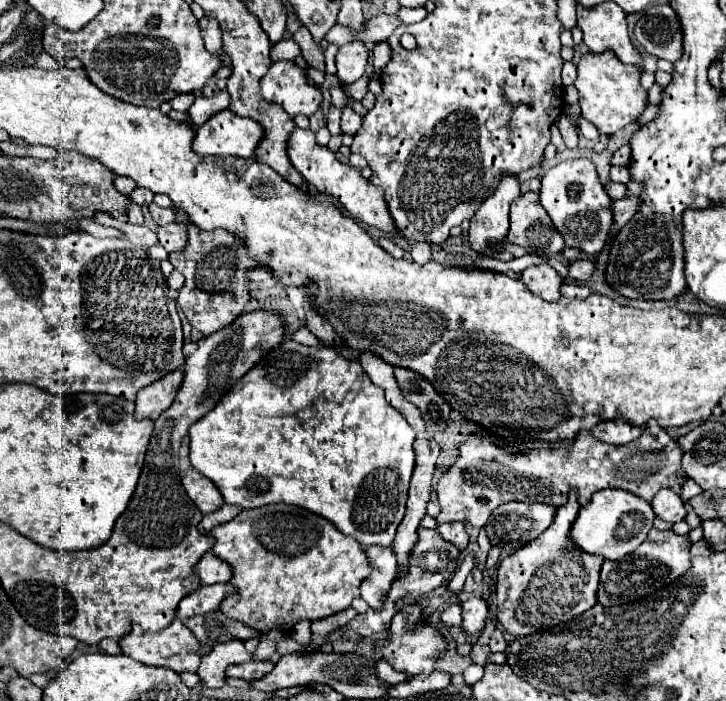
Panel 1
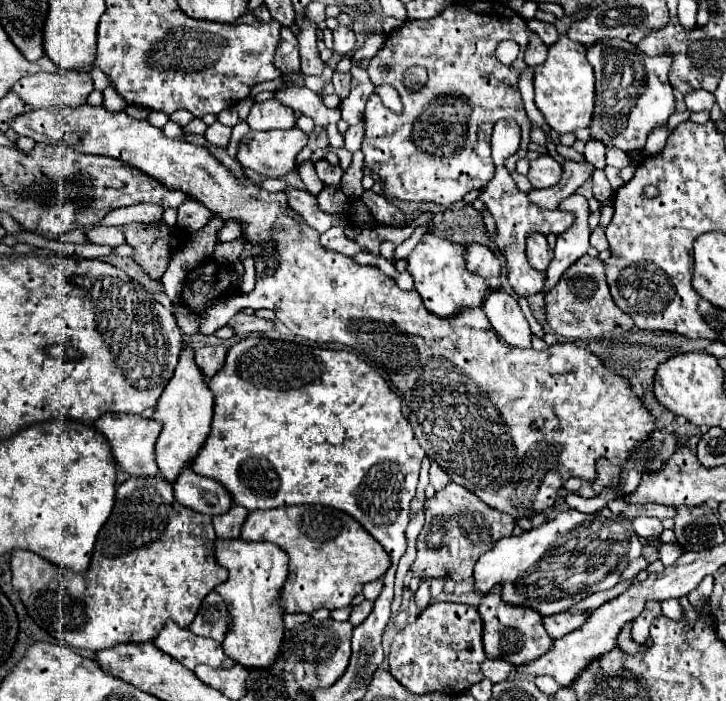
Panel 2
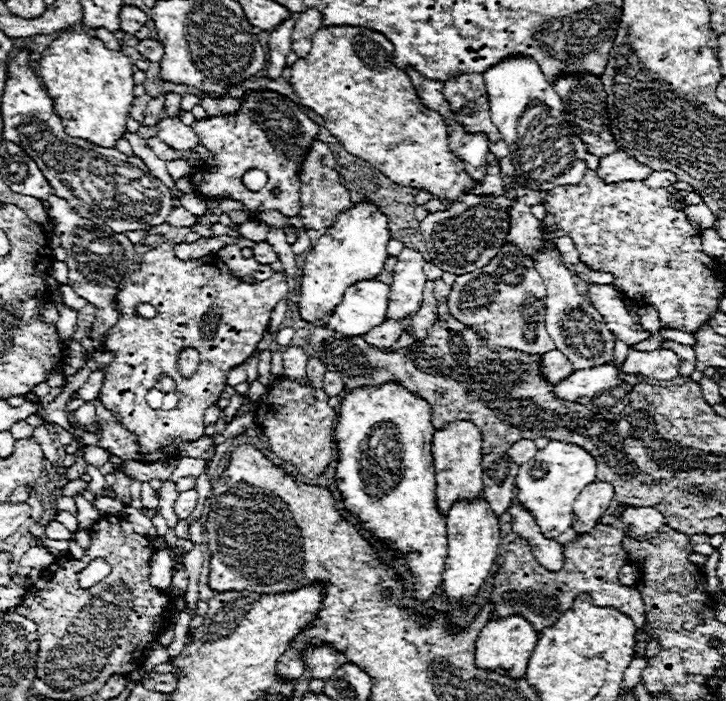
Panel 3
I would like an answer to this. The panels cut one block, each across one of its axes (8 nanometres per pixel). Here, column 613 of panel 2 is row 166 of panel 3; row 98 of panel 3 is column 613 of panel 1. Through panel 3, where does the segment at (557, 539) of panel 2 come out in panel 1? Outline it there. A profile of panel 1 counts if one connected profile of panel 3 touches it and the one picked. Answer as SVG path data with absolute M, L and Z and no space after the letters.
M598 490L594 492L590 504L578 512L570 528L570 540L582 552L598 554L604 560L622 560L646 540L652 520L654 512L650 502L638 500L638 496L622 490Z

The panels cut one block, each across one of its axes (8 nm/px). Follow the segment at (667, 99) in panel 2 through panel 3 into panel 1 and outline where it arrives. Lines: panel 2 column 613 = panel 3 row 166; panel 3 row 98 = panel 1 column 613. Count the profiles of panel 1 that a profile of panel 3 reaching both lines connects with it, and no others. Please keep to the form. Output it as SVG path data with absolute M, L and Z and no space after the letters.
M602 2L594 8L576 8L578 26L590 52L612 50L624 64L638 66L642 72L642 54L630 42L626 28L626 12L616 2Z

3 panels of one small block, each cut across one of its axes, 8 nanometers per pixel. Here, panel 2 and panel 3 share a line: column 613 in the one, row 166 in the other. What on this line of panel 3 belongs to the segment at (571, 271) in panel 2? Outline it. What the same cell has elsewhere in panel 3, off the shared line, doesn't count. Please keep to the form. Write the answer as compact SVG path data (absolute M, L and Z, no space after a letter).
M316 140L310 144L308 154L302 160L300 166L300 212L298 218L302 220L304 228L322 230L330 228L338 214L344 210L350 210L354 204L350 200L350 192L340 184L340 176L336 172L336 160L328 144Z

